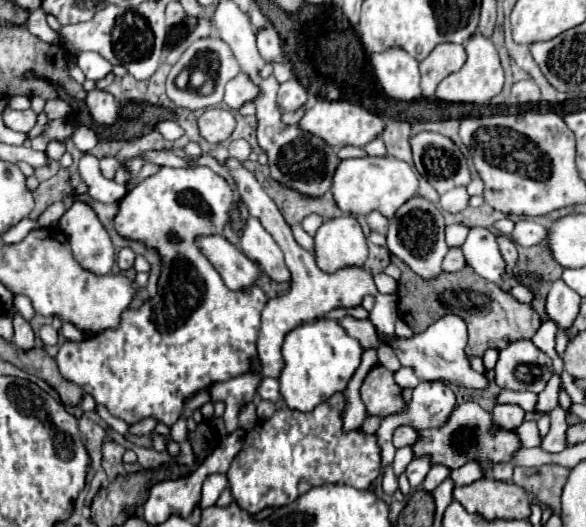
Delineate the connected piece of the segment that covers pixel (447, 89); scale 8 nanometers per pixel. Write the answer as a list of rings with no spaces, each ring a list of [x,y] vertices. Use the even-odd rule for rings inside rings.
[[[476,32],[466,44],[466,54],[468,54],[468,60],[466,64],[446,76],[438,88],[436,88],[436,98],[438,100],[444,100],[444,102],[470,102],[470,104],[488,104],[490,98],[494,98],[496,94],[500,94],[502,90],[502,84],[504,84],[504,72],[502,72],[502,66],[500,66],[500,58],[498,58],[498,52],[492,44],[490,38],[484,38],[480,32]]]

